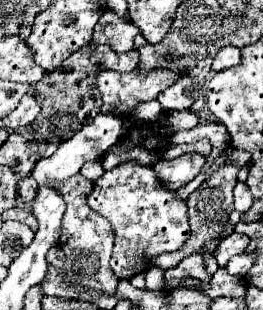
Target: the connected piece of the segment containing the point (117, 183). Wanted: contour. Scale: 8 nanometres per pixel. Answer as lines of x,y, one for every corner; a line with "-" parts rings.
123,163
111,171
105,171
103,177
93,181
93,191
89,193
89,207
107,217
115,231
115,245
111,257
111,269
119,279
131,279
137,273
147,271
155,257
167,251
177,251
189,237
189,221
187,221
187,203
177,197
175,191
169,191
157,181
157,173
153,167
141,167
137,163

